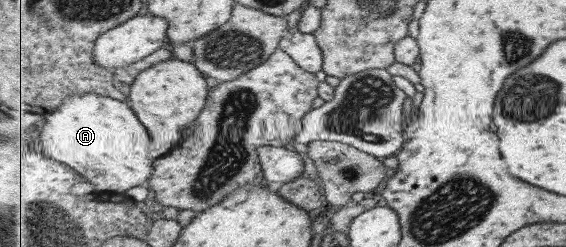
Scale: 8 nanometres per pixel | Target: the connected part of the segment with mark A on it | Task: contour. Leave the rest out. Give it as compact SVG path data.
M97 94L66 95L66 101L54 112L45 114L47 123L41 130L44 153L75 169L84 179L95 185L96 192L124 194L134 187L145 186L154 175L154 161L150 157L152 137L127 100L116 100Z

